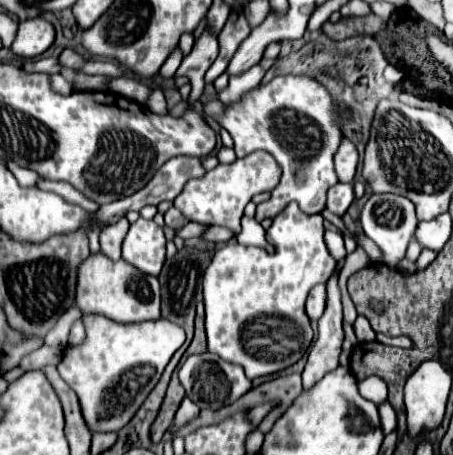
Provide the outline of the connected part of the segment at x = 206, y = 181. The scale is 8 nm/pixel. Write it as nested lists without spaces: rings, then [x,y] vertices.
[[[255,151],[243,159],[237,159],[231,165],[217,165],[215,169],[207,171],[201,179],[191,179],[185,189],[177,195],[173,205],[181,213],[185,213],[187,219],[203,223],[203,225],[223,225],[239,233],[241,217],[245,205],[251,201],[253,195],[273,191],[279,183],[281,177],[281,167],[277,161],[265,153],[265,151]]]

